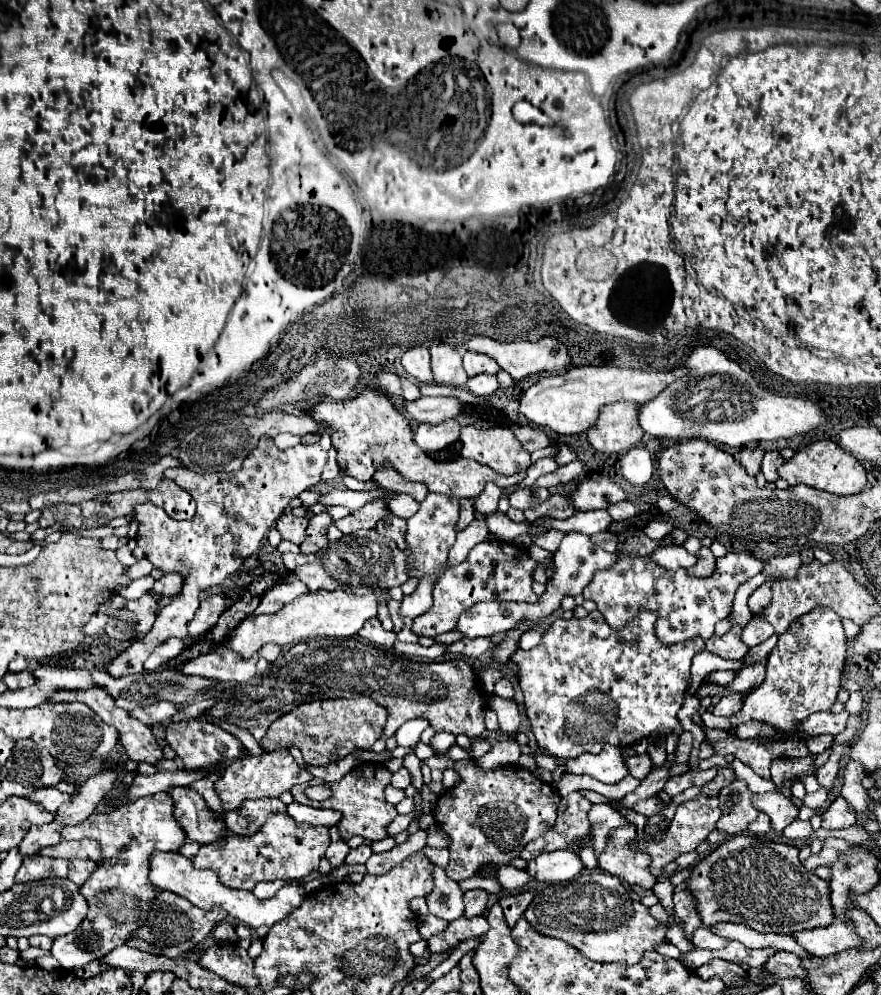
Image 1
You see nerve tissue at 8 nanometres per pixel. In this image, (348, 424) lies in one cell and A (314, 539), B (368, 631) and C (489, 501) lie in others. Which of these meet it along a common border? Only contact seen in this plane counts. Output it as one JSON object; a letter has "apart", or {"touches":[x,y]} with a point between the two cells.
{"A":"apart","B":"apart","C":{"touches":[485,485]}}

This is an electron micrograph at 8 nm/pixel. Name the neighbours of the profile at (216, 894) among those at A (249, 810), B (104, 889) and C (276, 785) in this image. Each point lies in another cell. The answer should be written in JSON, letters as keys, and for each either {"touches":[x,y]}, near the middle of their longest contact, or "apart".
{"A":"apart","B":{"touches":[149,864]},"C":"apart"}

